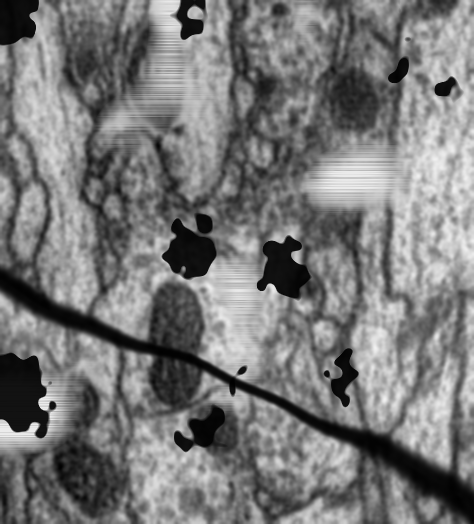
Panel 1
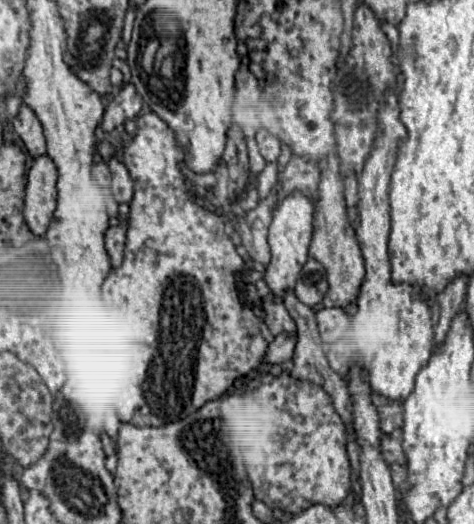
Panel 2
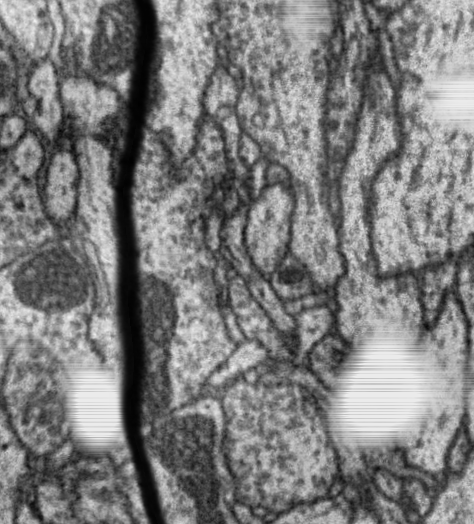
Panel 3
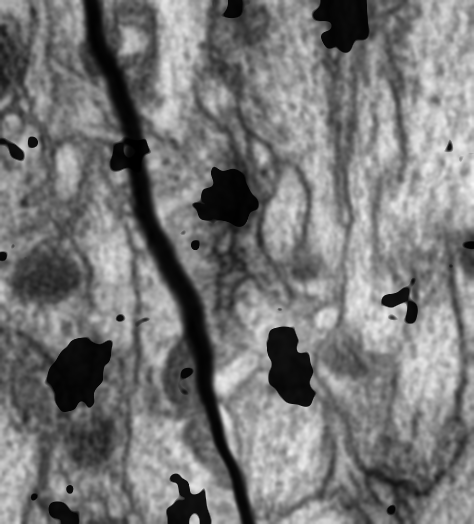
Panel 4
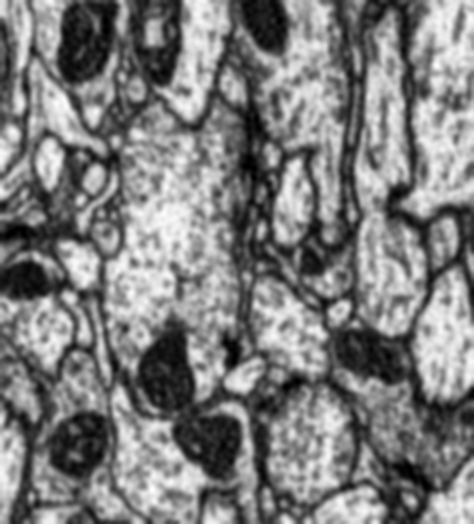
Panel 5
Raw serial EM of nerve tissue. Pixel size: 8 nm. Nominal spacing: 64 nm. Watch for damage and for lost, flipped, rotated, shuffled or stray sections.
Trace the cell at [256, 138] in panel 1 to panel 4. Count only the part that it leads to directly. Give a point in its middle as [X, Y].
[262, 158]

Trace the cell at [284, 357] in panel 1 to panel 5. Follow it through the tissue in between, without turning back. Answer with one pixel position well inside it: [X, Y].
[242, 380]

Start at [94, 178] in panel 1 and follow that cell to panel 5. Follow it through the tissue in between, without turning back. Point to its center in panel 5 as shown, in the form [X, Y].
[95, 178]

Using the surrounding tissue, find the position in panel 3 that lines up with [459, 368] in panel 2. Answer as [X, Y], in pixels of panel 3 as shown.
[450, 369]

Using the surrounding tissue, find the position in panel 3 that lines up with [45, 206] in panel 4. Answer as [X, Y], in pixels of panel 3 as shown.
[41, 210]

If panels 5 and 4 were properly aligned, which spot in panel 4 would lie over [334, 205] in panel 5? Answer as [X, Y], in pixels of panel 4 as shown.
[328, 206]

